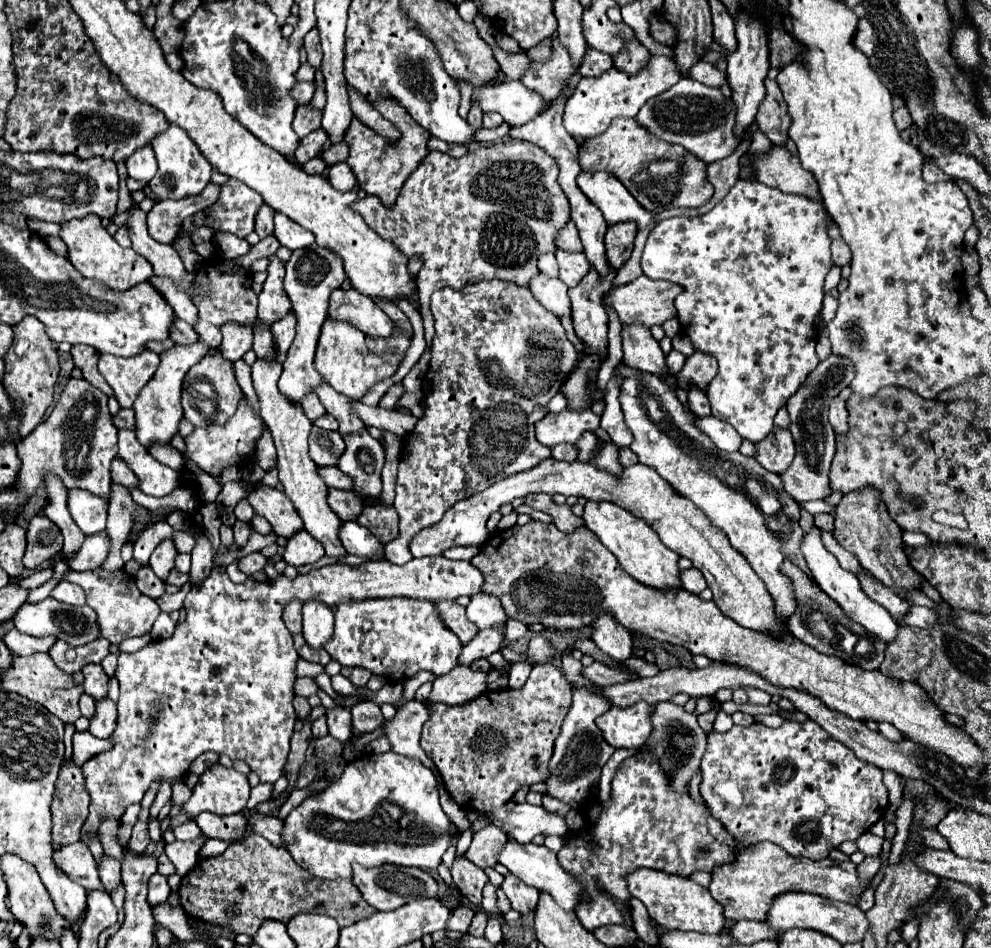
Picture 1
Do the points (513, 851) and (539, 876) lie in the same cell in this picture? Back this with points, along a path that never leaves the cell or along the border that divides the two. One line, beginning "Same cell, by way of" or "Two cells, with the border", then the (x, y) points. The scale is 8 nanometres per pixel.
Same cell, by way of (530, 863)

